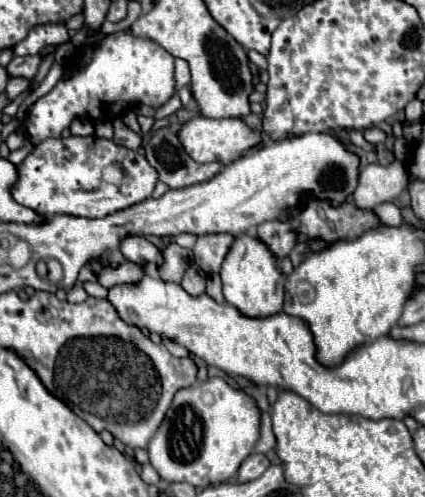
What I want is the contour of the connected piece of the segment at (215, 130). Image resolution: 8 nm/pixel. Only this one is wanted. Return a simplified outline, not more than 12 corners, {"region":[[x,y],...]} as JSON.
{"region":[[196,115],[182,125],[198,163],[240,159],[262,143],[242,119]]}

